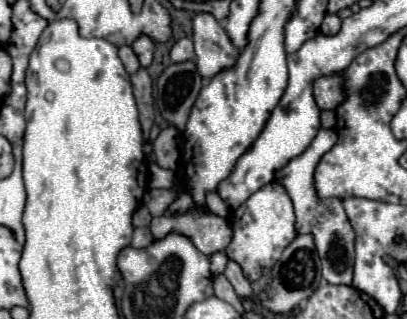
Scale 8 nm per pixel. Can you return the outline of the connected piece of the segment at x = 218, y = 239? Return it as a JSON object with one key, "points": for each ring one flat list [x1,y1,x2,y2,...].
{"points":[[193,209,183,215,155,217,151,221,149,229,155,239,161,239,171,231,183,233,183,235,191,237,195,247,205,255,223,251,233,237,233,231,225,217,219,217,213,213,197,213]]}

